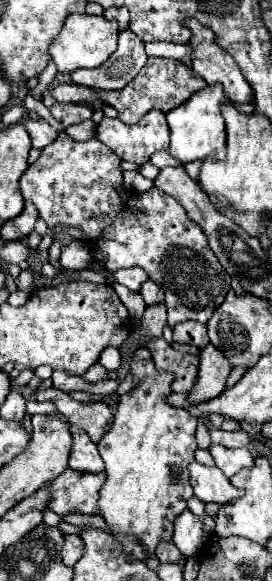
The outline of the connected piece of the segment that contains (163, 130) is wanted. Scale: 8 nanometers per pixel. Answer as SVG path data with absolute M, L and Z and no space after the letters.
M150 111L146 113L138 123L134 125L126 125L120 119L102 119L102 123L96 127L96 139L100 139L106 147L112 147L112 151L122 159L122 161L132 161L138 167L146 165L150 161L150 157L156 151L164 151L168 149L170 143L170 129L166 123L164 113L160 111Z

